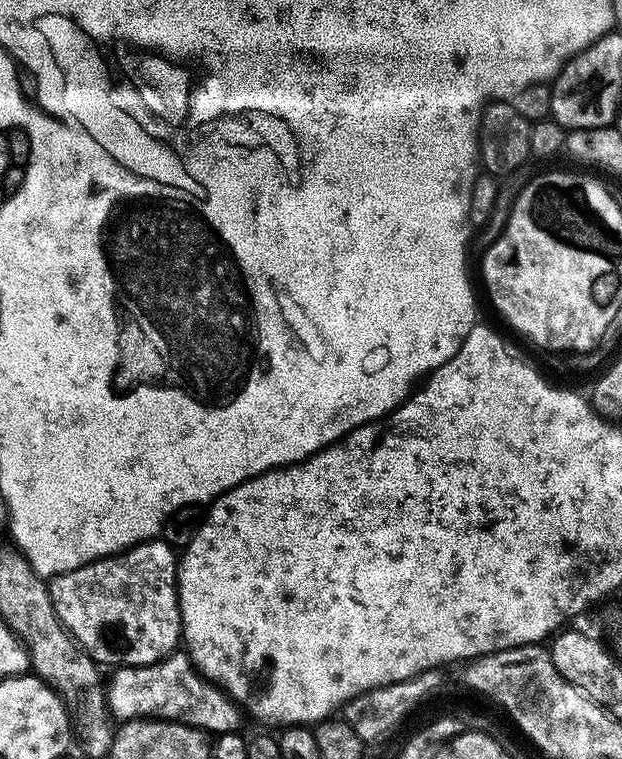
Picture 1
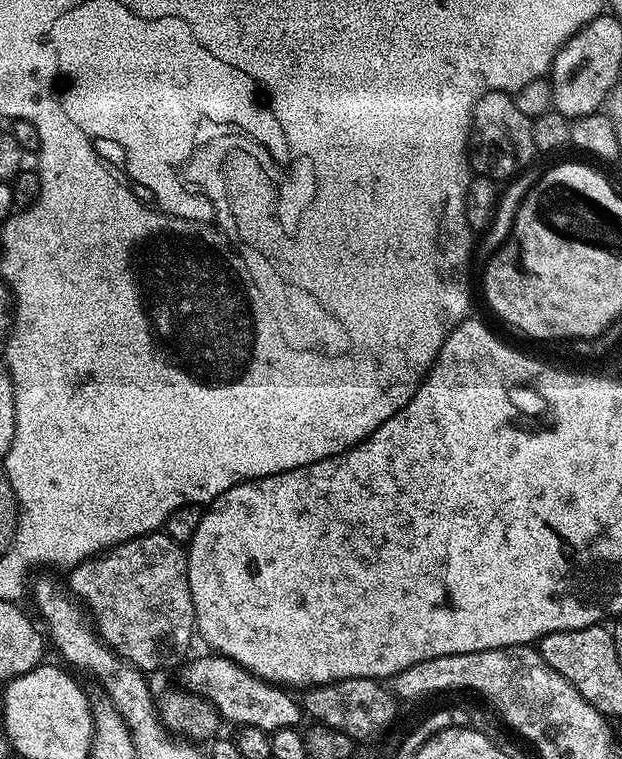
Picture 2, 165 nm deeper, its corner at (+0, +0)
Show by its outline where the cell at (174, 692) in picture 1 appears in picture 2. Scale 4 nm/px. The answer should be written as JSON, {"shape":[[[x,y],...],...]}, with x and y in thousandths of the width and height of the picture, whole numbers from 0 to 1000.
{"shape":[[[333,862],[317,870],[304,868],[294,876],[294,905],[305,912],[317,912],[331,920],[350,935],[355,950],[367,949],[378,957],[415,957],[432,967],[445,964],[450,959],[476,959],[481,955],[486,933],[468,917],[468,910],[458,909],[449,901],[434,901],[418,891],[397,885],[386,875],[379,875],[359,862]]]}

